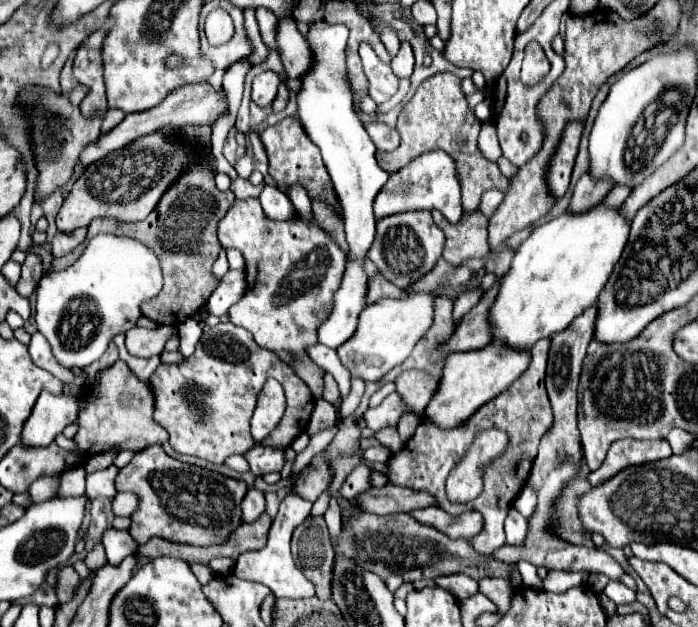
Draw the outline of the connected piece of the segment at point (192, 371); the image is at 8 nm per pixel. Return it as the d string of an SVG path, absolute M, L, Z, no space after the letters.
M218 323L208 329L194 355L182 365L162 363L152 375L156 395L154 419L170 433L170 445L182 455L194 455L210 463L224 463L230 455L242 455L254 445L250 435L250 419L256 399L266 379L274 377L286 393L286 413L278 427L262 441L264 447L288 447L300 433L306 431L314 397L304 381L280 357L262 349L252 335L232 323Z

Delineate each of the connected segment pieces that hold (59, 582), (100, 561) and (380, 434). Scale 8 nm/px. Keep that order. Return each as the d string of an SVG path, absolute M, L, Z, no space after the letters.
M62 567L56 575L56 595L58 595L58 601L64 603L72 597L72 591L76 589L80 577L78 573L72 569L72 567Z
M102 541L96 543L96 545L92 547L92 551L88 551L88 555L86 555L84 561L86 561L88 569L90 569L90 567L92 567L92 569L100 569L100 567L106 563L106 553L104 553Z
M396 427L380 429L380 431L376 431L376 435L374 435L374 437L392 453L395 453L404 447L404 444L400 440L398 431L396 431Z

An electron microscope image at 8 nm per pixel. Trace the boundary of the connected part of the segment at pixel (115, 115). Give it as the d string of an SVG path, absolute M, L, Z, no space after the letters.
M108 109L106 112L102 127L101 133L107 133L116 127L123 119L125 118L125 114L120 109Z

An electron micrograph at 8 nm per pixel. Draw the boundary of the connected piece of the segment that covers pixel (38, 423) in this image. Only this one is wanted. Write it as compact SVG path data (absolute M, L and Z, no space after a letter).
M48 391L40 393L28 423L24 423L24 435L20 435L20 443L24 447L46 447L54 443L56 435L62 429L76 421L78 417L78 399L68 395L50 395Z

